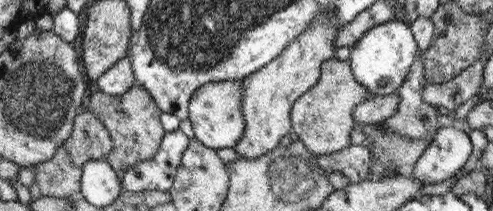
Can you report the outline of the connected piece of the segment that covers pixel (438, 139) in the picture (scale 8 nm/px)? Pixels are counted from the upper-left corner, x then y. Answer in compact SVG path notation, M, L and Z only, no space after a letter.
M445 125L435 131L433 141L417 159L413 175L425 185L437 185L455 175L467 163L471 153L469 135L465 135L459 125Z

